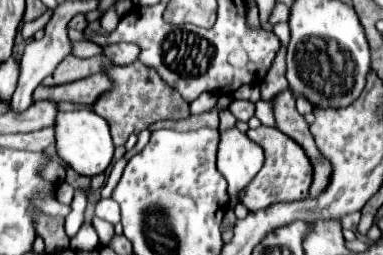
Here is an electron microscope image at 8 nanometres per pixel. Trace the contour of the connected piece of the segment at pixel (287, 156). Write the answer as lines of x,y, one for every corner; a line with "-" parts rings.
259,126
257,130
247,130
247,136
263,148
265,164
259,170
259,174
253,178
253,182
245,188
245,194
241,194
241,202
253,212
253,210
261,210
273,202
305,198
305,194
309,192
309,186
311,186
313,168
311,168
309,158
301,150
301,146
273,126

